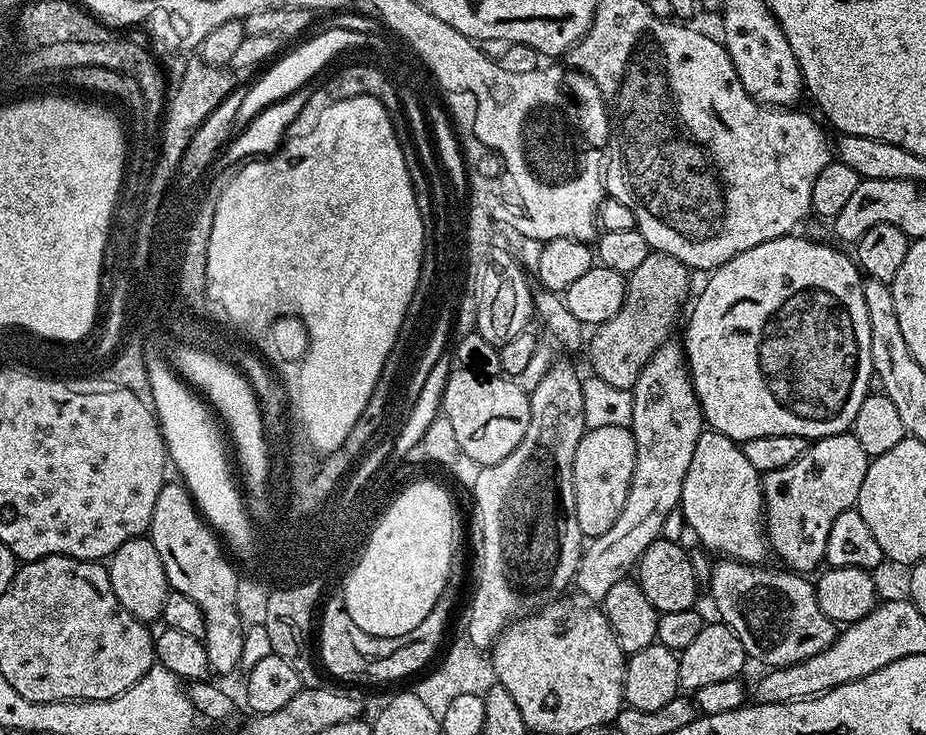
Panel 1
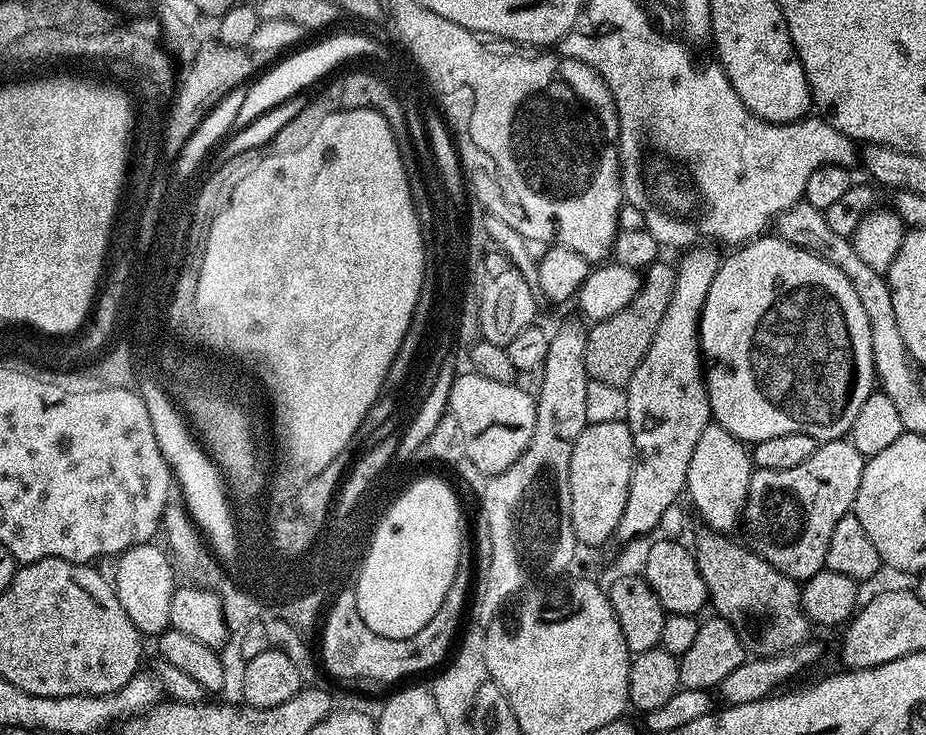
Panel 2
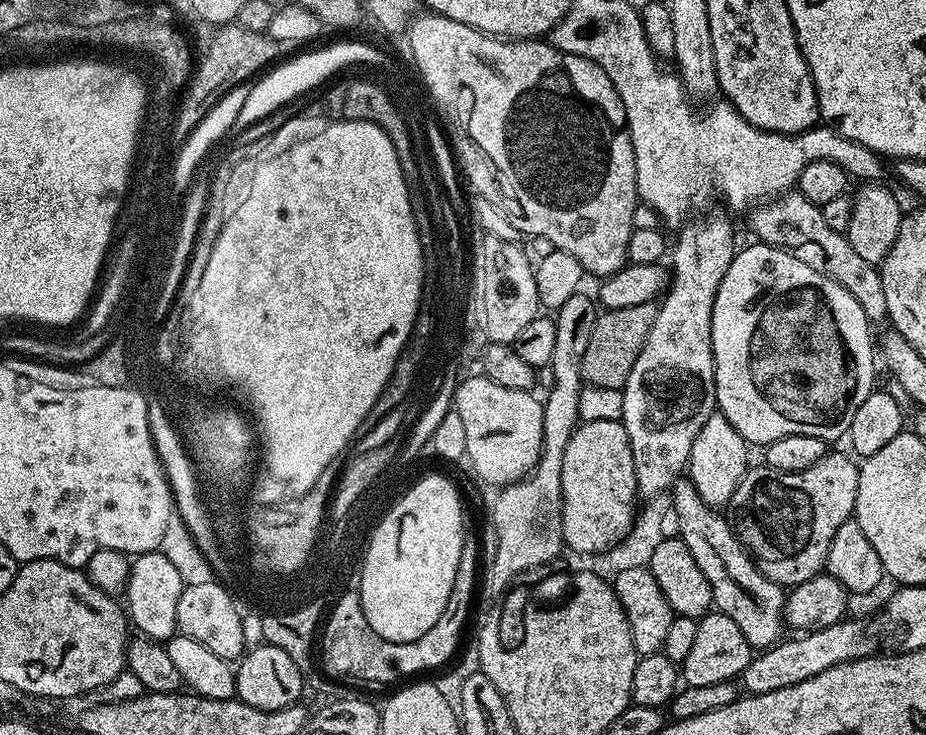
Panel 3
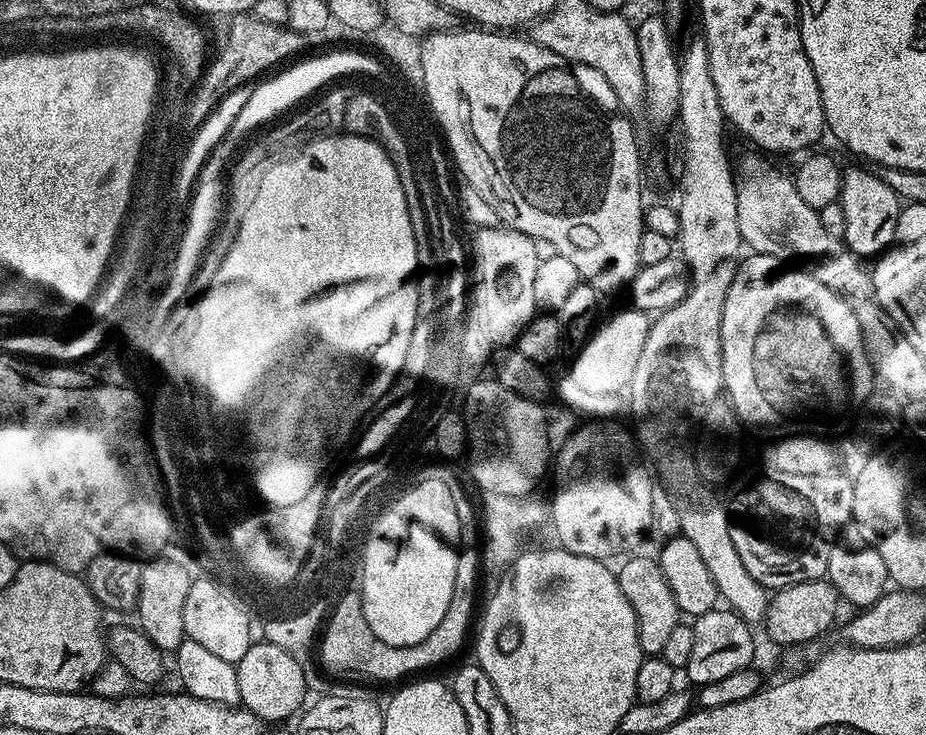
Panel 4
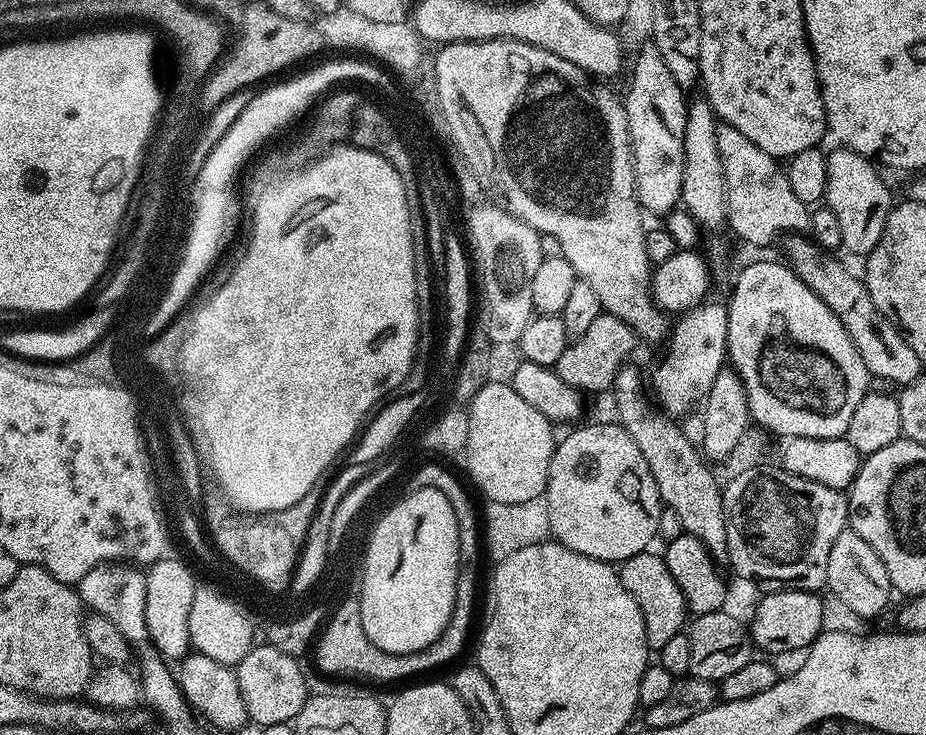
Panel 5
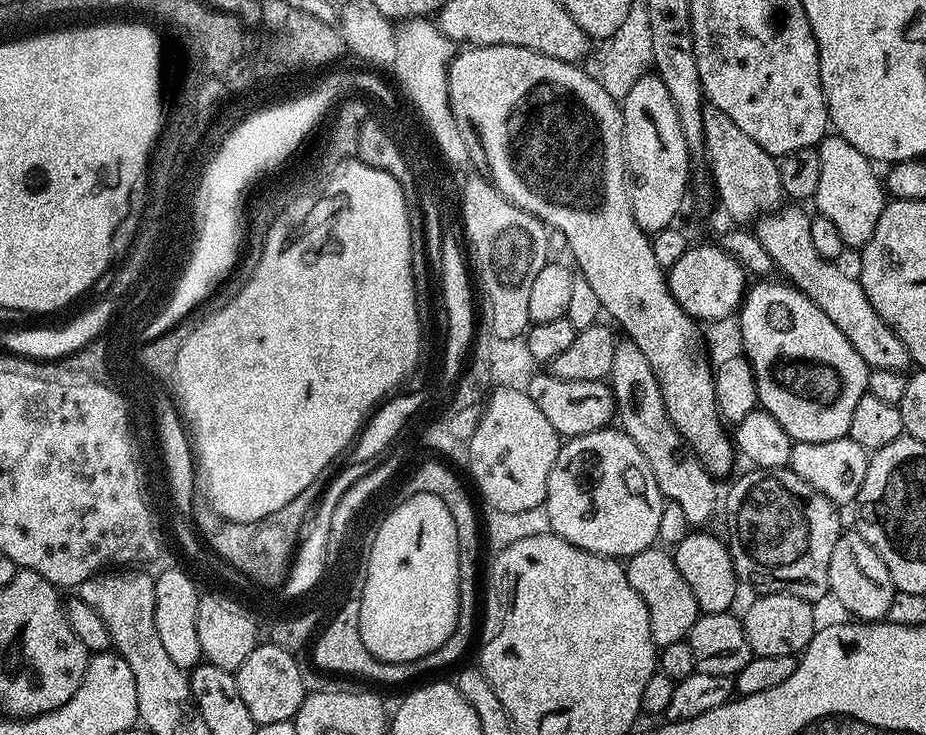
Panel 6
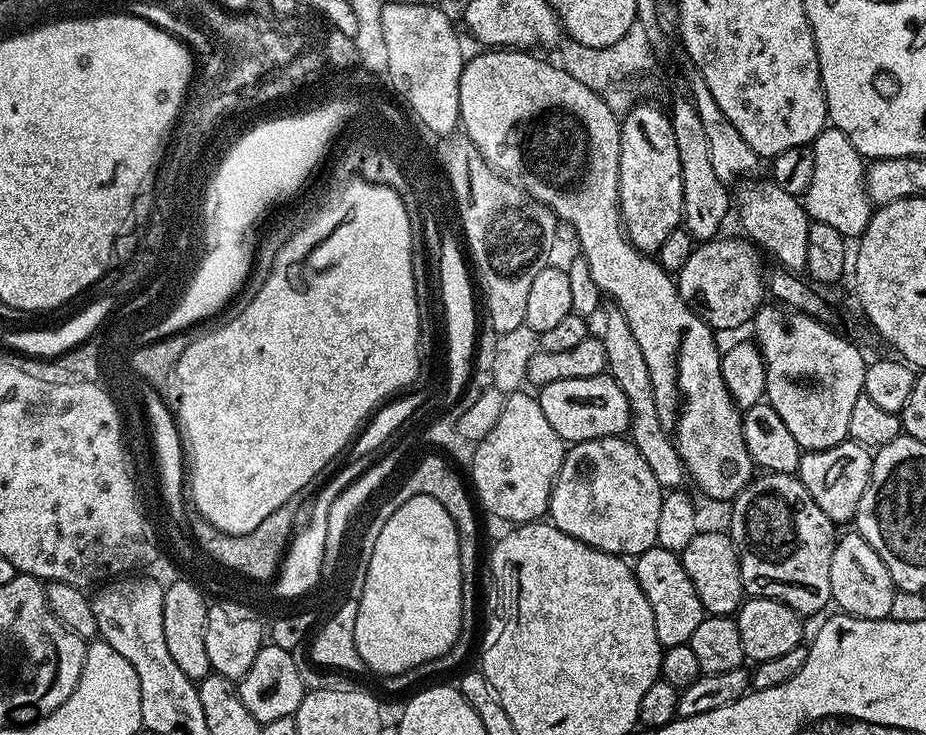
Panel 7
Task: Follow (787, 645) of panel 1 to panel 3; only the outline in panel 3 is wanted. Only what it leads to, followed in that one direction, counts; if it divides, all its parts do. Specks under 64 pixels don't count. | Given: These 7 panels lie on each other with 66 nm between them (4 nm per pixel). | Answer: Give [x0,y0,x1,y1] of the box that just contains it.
[670,478,786,650]

